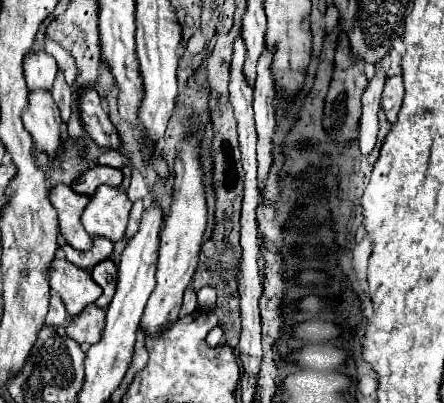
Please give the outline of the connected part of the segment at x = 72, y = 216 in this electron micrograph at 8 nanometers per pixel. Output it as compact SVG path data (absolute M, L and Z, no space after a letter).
M56 185L50 191L50 201L58 211L58 225L60 233L64 235L66 243L76 247L78 251L88 251L92 249L92 237L84 231L80 223L80 215L84 213L84 207L88 205L86 195L76 195L72 187L68 185Z

